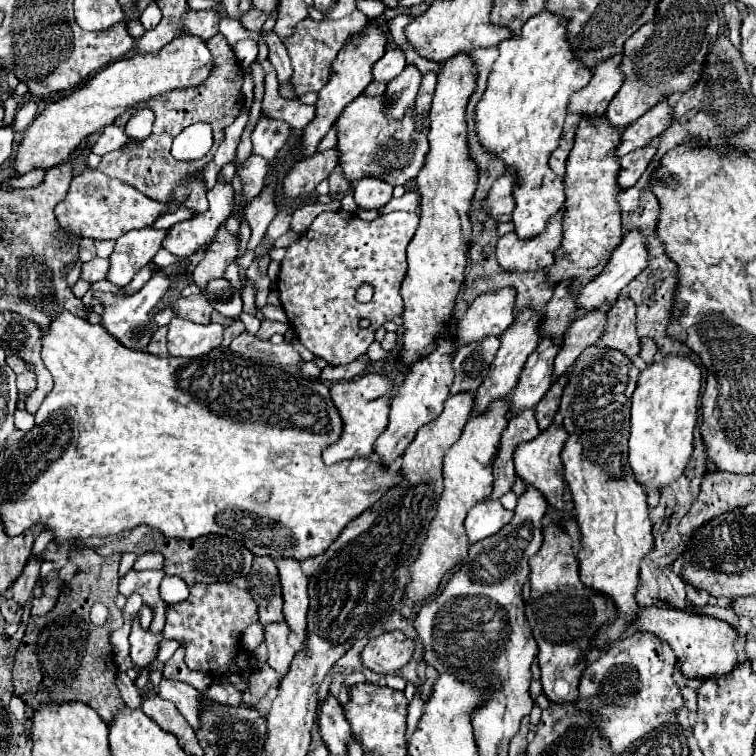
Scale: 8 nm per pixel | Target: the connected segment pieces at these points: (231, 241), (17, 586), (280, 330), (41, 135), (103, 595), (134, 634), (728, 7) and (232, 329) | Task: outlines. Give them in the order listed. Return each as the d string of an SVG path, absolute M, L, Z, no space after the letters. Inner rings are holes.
M221 226L219 232L217 232L217 236L215 236L215 240L209 244L209 248L205 252L205 258L195 266L195 270L191 274L193 284L201 292L205 292L205 286L207 286L209 280L225 276L227 266L237 258L237 250L239 250L237 236L229 234Z
M31 556L29 562L27 562L27 566L23 568L21 576L15 580L15 584L13 584L13 588L11 588L11 598L13 598L19 606L23 606L25 602L29 602L31 592L33 592L33 588L35 588L35 582L39 580L39 566L41 566L39 558L37 558L37 556Z
M263 320L263 322L261 322L261 328L259 328L259 332L257 332L257 338L261 338L261 340L269 340L273 334L285 334L287 330L289 330L289 324Z
M191 34L173 38L167 46L159 50L159 54L133 54L131 58L121 58L109 64L85 86L49 104L29 124L13 160L15 172L27 174L37 168L47 170L59 166L81 142L85 142L93 134L103 132L105 126L113 124L115 118L119 118L131 106L169 90L201 86L209 78L211 70L213 70L213 54L209 52L207 40Z
M85 550L81 558L79 552L71 554L71 558L77 558L79 572L63 584L55 608L45 616L29 618L25 636L15 654L13 686L15 694L19 694L33 710L45 702L79 700L89 704L105 722L109 722L123 704L115 686L117 666L109 646L109 634L113 632L111 620L119 620L121 624L121 612L113 602L117 596L121 554L115 552L105 558L93 550ZM97 602L105 604L109 610L109 618L103 626L95 626L89 618L91 606Z
M135 619L135 622L133 622L133 630L131 630L131 636L129 636L131 660L133 660L135 666L145 668L145 666L149 666L157 658L163 634L161 632L153 634L149 630L143 630L139 620Z
M726 3L723 7L723 13L727 30L729 30L729 38L733 40L735 46L739 46L737 40L741 40L741 38L739 38L739 26L742 24L740 12L733 3Z
M235 322L235 324L231 324L229 328L225 328L225 334L223 334L223 348L227 348L229 344L231 344L231 340L233 338L237 338L241 332L245 332L245 324L243 322Z

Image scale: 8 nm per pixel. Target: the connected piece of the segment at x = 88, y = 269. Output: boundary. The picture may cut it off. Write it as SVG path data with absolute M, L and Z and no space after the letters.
M93 258L85 264L81 264L81 280L85 282L97 282L97 280L103 280L105 274L107 274L107 268L109 268L109 260L105 258Z

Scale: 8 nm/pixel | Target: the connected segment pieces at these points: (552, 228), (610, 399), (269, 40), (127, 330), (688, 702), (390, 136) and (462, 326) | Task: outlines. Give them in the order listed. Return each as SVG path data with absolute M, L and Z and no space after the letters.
M563 210L553 218L549 220L549 226L537 234L537 238L529 238L529 240L519 240L515 236L515 232L509 232L505 236L499 238L497 242L497 248L495 248L495 254L497 254L497 262L499 266L505 270L505 272L533 272L533 270L545 270L553 264L553 254L561 242L561 214Z
M597 344L587 346L565 374L569 382L559 406L563 428L569 434L561 450L561 460L581 532L581 552L577 554L581 580L585 586L609 596L619 612L619 618L611 626L599 630L593 642L597 648L623 636L625 626L637 614L635 590L639 584L639 562L653 548L645 490L635 482L627 462L629 408L639 374L641 370L619 350Z
M261 30L257 40L265 42L267 48L269 48L269 62L273 64L273 68L277 70L277 78L279 78L279 84L283 86L279 90L279 94L283 98L293 98L293 90L289 86L289 78L291 78L291 62L289 62L289 56L287 56L287 50L283 46L283 42L277 38L277 34L273 30L265 32Z
M157 272L137 294L133 296L125 296L125 298L117 298L115 294L109 294L109 292L95 292L93 298L97 302L101 302L103 306L103 314L101 314L101 322L103 326L107 328L107 332L111 336L115 336L123 346L131 348L131 350L145 350L153 330L155 330L155 324L151 320L151 308L157 304L157 300L165 294L165 290L169 288L169 278L161 272Z
M685 686L685 688L681 688L681 694L683 694L685 708L689 710L689 714L695 714L695 710L697 710L697 696L695 696L695 690L689 688L689 686Z
M361 94L341 112L335 128L339 166L351 184L359 182L361 178L379 178L391 186L405 186L419 174L429 150L429 120L425 120L423 128L415 128L413 110L409 110L403 120L389 120L383 116L383 98Z
M497 290L487 292L475 298L465 316L457 322L453 342L455 350L469 344L481 342L481 338L501 336L515 320L515 292L513 290Z

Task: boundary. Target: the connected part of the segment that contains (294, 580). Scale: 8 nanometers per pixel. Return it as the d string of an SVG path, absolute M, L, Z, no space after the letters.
M281 558L277 562L281 590L283 590L283 614L289 628L293 628L299 640L305 640L305 616L307 616L307 576L295 558Z

